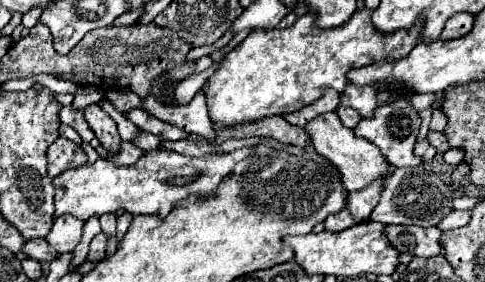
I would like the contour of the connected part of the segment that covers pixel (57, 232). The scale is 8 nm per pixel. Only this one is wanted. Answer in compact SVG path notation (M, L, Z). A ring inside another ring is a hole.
M62 215L62 217L54 219L52 231L48 233L46 241L58 253L70 253L80 243L82 227L84 227L84 221L82 219L76 219L72 215Z

